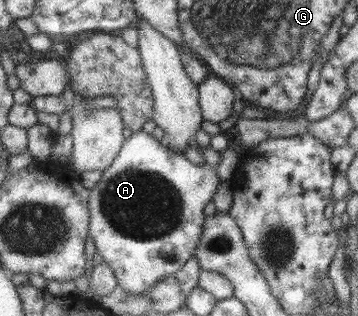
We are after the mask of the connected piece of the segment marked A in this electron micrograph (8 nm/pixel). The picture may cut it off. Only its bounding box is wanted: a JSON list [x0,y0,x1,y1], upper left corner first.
[89,130,218,295]

